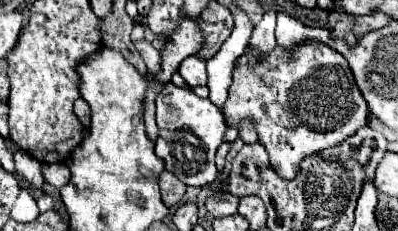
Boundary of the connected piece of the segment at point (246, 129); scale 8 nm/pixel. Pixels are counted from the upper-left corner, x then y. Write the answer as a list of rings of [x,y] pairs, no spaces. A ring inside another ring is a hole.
[[[244,121],[244,123],[240,125],[240,133],[238,133],[238,137],[240,137],[246,145],[258,141],[258,135],[256,135],[256,131],[252,129],[252,123],[250,123],[250,121]]]

